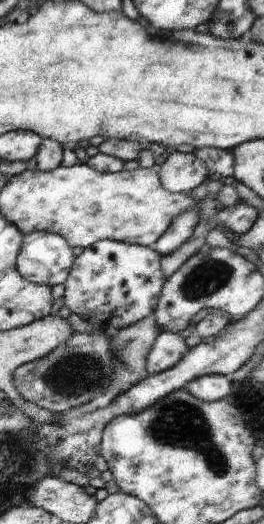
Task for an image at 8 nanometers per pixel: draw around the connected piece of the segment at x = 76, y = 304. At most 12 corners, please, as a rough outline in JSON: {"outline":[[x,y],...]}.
{"outline":[[103,240],[75,260],[65,304],[109,332],[157,308],[153,248]]}

